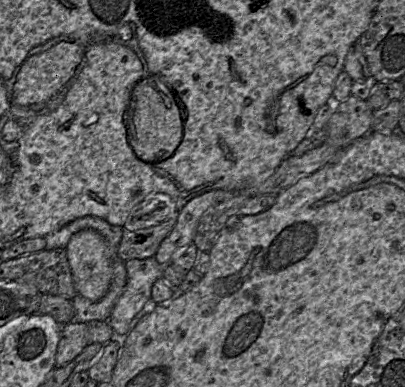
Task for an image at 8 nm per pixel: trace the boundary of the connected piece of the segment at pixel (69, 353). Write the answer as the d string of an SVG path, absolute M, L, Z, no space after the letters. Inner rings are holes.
M69 322L62 325L55 356L55 367L62 367L71 362L88 344L88 323Z

